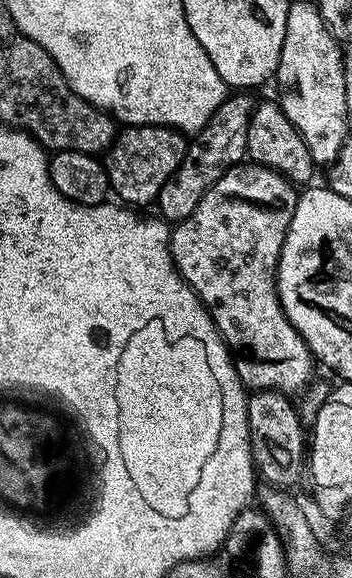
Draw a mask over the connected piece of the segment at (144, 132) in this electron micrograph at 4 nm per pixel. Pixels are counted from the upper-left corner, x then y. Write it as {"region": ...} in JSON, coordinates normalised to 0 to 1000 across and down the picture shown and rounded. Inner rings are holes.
{"region":[[[358,218],[321,242],[321,251],[310,256],[304,273],[295,277],[318,336],[335,337],[330,343],[355,355],[432,353],[463,327],[463,320],[526,277],[528,260],[528,235],[511,227],[494,227],[486,220]]]}

